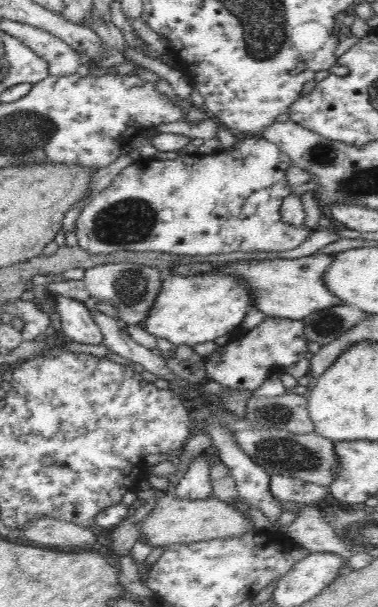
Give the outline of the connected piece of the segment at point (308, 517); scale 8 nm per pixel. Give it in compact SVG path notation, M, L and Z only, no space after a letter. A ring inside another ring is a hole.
M304 504L296 514L294 522L285 527L285 535L293 543L308 549L310 553L341 554L346 565L338 577L345 577L352 571L349 565L352 550L342 542L342 538L335 533L331 524L321 516L321 510Z

